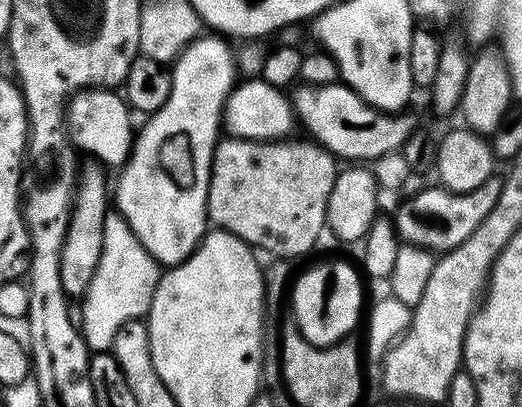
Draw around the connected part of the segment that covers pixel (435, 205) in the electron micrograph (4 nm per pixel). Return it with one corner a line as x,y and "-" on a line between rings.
491,177
483,181
472,192
452,192
443,185
425,186
417,195
411,196
408,204
394,215
396,234
405,244
422,247
433,253
453,251
466,237
490,217
490,209
498,205
498,197
502,193
503,178

